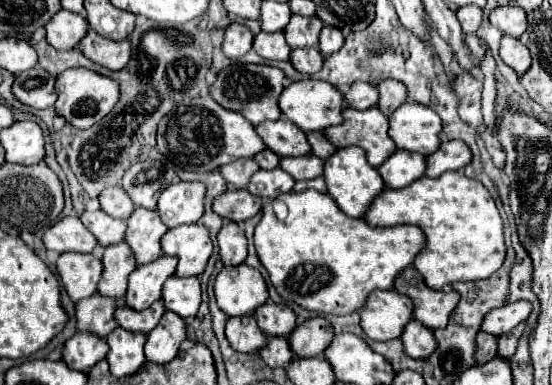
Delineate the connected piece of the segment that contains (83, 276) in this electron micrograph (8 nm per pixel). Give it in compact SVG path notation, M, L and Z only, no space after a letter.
M62 253L56 261L56 269L74 303L94 295L98 279L102 277L102 263L90 253Z

